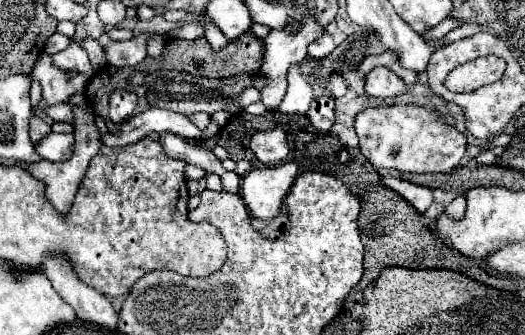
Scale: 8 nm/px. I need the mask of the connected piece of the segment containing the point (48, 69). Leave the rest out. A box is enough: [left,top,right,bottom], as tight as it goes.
[31,54,89,108]

